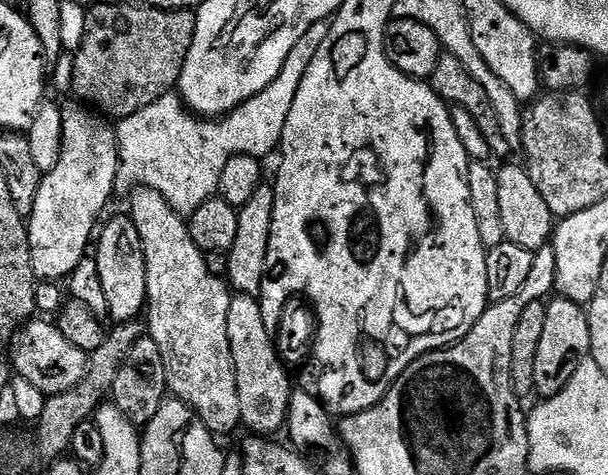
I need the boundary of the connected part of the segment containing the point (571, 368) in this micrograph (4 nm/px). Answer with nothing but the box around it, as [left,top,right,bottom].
[534,297,590,399]

